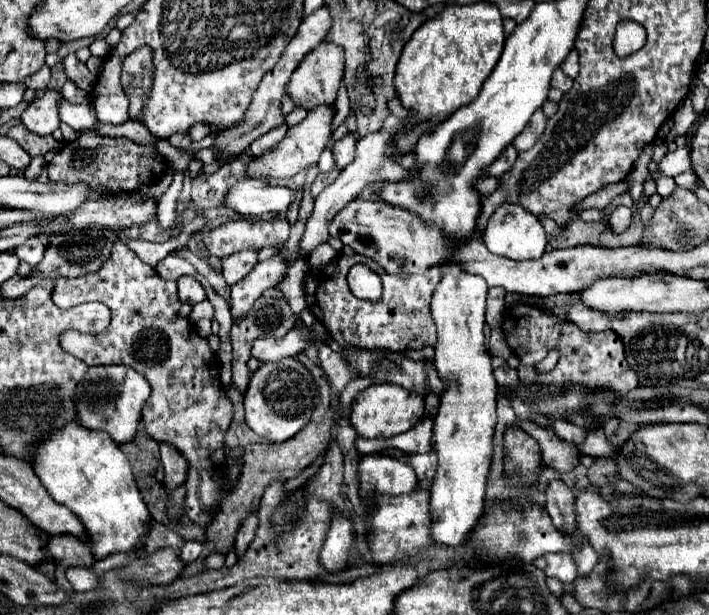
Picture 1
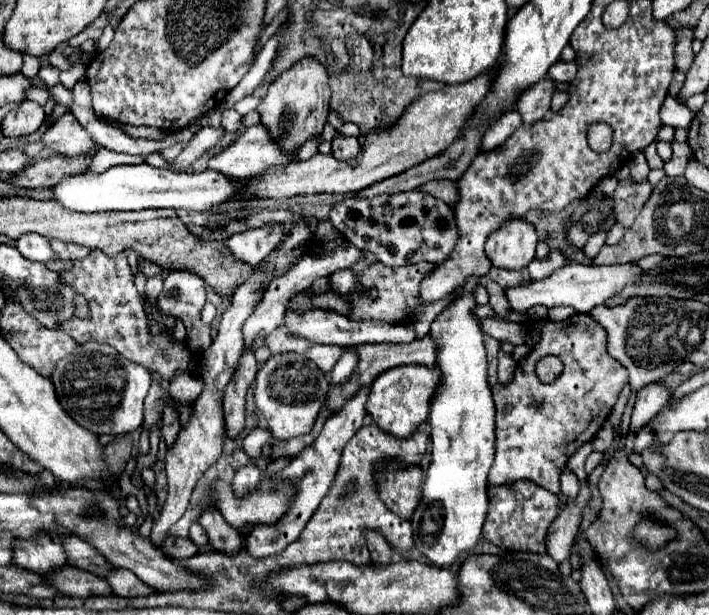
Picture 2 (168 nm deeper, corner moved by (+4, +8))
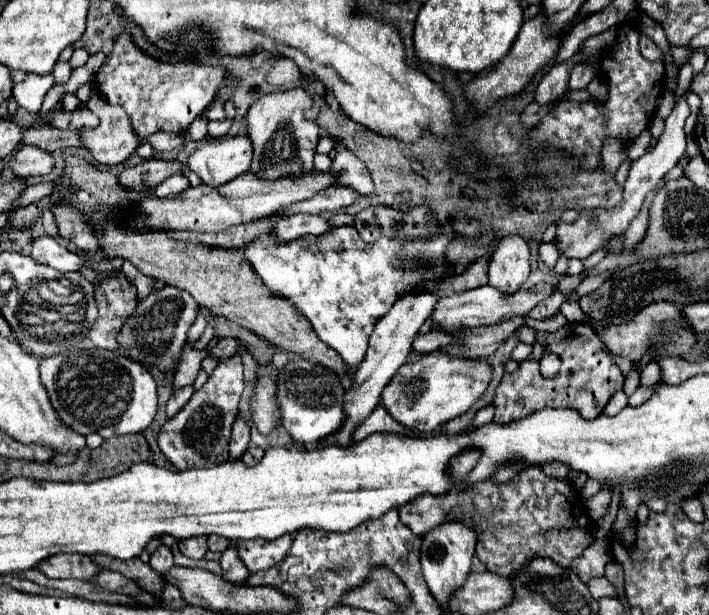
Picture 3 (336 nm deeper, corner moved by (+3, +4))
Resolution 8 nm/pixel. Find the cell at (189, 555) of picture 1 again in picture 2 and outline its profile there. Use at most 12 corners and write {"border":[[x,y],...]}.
{"border":[[193,524],[189,538],[197,546],[209,542],[207,532],[201,524]]}

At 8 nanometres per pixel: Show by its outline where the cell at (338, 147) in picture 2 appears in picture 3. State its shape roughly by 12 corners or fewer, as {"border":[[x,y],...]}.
{"border":[[340,148],[332,170],[340,184],[368,196],[370,172],[354,152]]}

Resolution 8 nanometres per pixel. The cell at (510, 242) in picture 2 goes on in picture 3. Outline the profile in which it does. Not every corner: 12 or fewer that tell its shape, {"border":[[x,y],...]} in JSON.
{"border":[[504,236],[490,256],[490,286],[516,292],[530,274],[526,238]]}

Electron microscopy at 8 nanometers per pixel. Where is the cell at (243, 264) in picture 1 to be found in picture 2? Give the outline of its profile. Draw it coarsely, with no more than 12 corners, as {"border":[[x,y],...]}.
{"border":[[283,224],[233,234],[225,244],[237,260],[259,266],[287,238]]}

